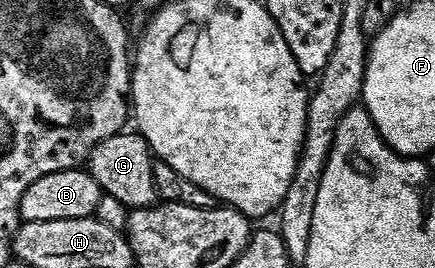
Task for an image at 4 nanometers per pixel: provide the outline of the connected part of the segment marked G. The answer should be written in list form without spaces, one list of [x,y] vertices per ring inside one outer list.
[[[120,131],[97,143],[88,153],[85,167],[104,194],[119,199],[128,210],[156,204],[157,190],[152,175],[154,158],[146,139],[137,131]]]

